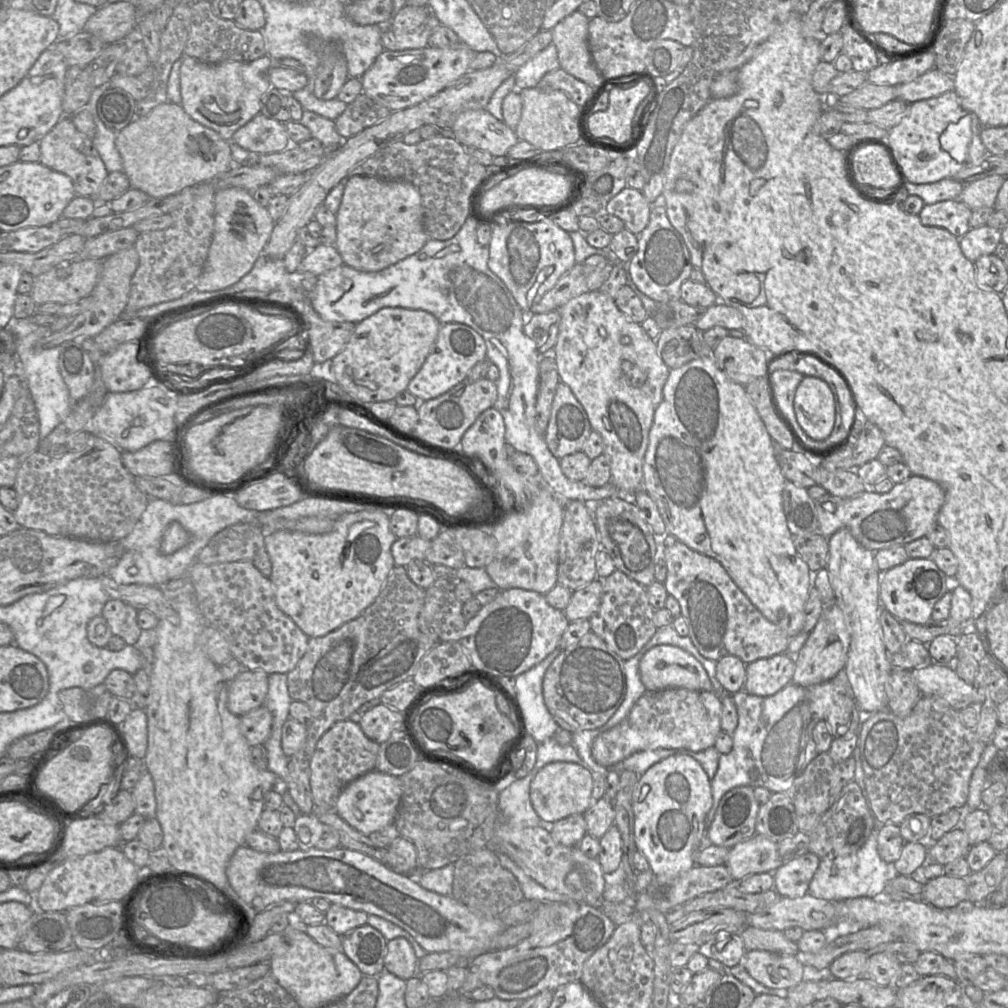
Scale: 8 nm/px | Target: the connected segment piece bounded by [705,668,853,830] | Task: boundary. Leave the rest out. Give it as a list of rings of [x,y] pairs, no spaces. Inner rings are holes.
[[[844,668],[826,682],[806,687],[790,683],[776,694],[768,697],[755,696],[743,689],[734,693],[732,696],[738,712],[738,725],[732,734],[733,748],[729,753],[720,754],[717,772],[711,780],[713,804],[705,820],[706,830],[713,821],[721,798],[733,788],[750,786],[763,787],[772,793],[786,792],[817,756],[818,751],[812,737],[812,730],[816,723],[826,719],[835,697],[841,695],[853,697]]]

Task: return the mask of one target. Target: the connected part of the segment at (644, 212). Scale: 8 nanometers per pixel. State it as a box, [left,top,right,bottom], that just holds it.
[605,187,651,235]

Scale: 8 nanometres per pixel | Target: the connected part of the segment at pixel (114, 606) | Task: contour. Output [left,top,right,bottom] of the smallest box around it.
[101,599,142,645]

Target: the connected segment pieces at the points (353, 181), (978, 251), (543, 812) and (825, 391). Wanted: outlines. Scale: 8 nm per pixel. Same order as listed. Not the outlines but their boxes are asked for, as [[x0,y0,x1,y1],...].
[[336,175,430,272],[959,225,1001,262],[530,762,593,824],[794,376,836,440]]

